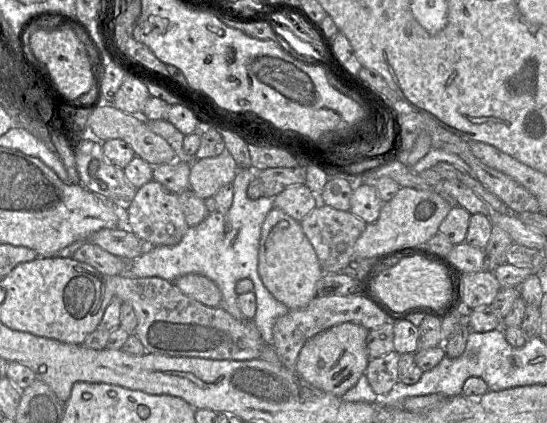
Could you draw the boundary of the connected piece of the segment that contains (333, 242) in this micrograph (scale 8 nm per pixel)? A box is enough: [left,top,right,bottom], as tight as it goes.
[300,203,366,273]

